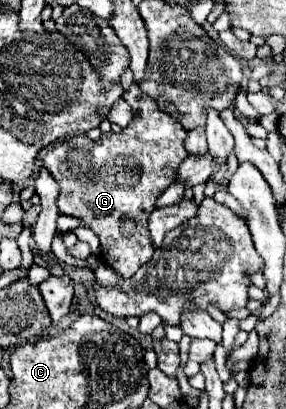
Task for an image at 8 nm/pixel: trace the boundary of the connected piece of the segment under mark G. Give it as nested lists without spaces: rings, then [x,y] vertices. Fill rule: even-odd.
[[[136,83],[128,91],[124,91],[122,99],[130,103],[134,111],[134,117],[128,127],[124,127],[120,133],[114,133],[114,131],[104,133],[98,141],[92,141],[86,135],[76,135],[66,141],[58,141],[56,145],[50,145],[46,149],[44,167],[50,171],[50,175],[56,179],[58,185],[74,185],[74,193],[62,191],[58,195],[56,205],[60,213],[76,217],[86,227],[90,227],[100,239],[102,263],[112,267],[124,279],[128,279],[136,273],[140,265],[152,259],[154,247],[148,233],[148,217],[156,209],[156,201],[160,199],[160,195],[174,181],[180,163],[188,159],[188,153],[184,149],[186,131],[182,129],[182,125],[176,125],[176,121],[172,121],[168,113],[160,111],[158,105],[152,101],[152,97],[142,93]]]

